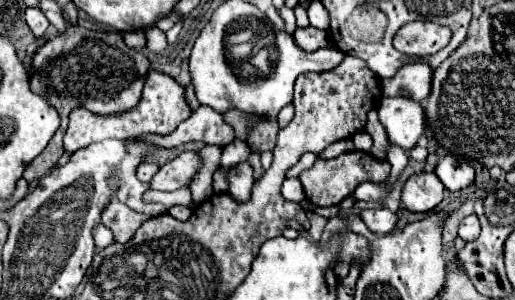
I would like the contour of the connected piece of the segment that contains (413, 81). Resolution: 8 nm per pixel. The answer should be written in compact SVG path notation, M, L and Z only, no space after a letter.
M408 63L392 79L382 79L384 97L396 97L400 89L408 89L410 97L422 101L430 95L434 69L428 63Z

